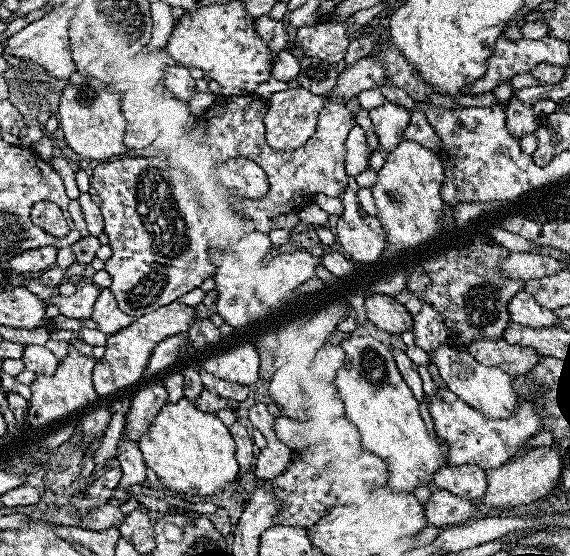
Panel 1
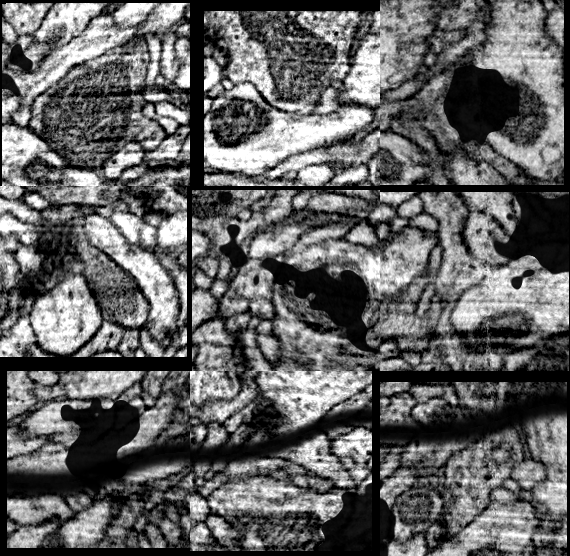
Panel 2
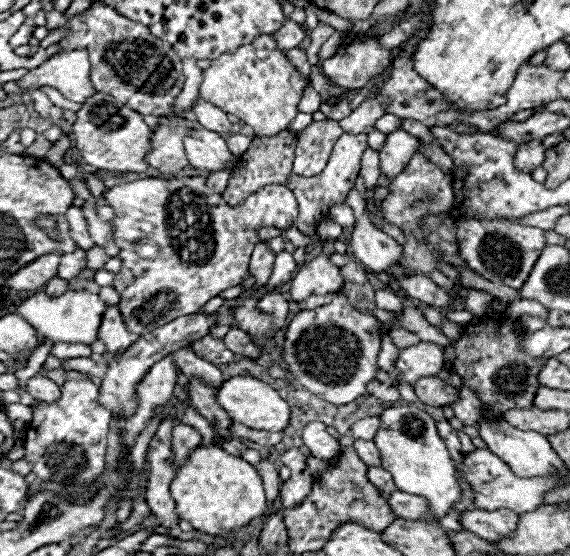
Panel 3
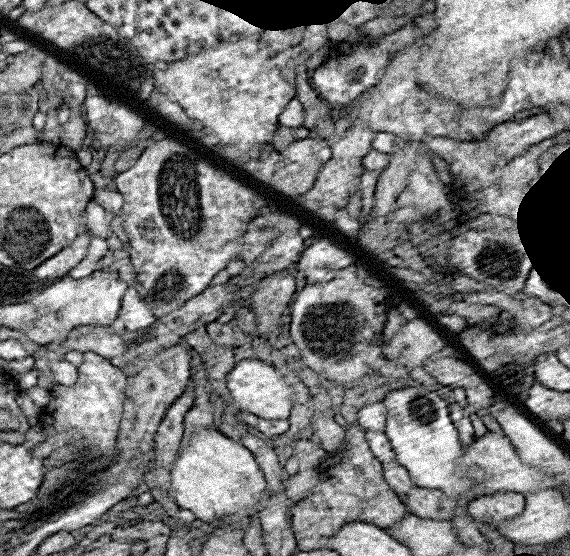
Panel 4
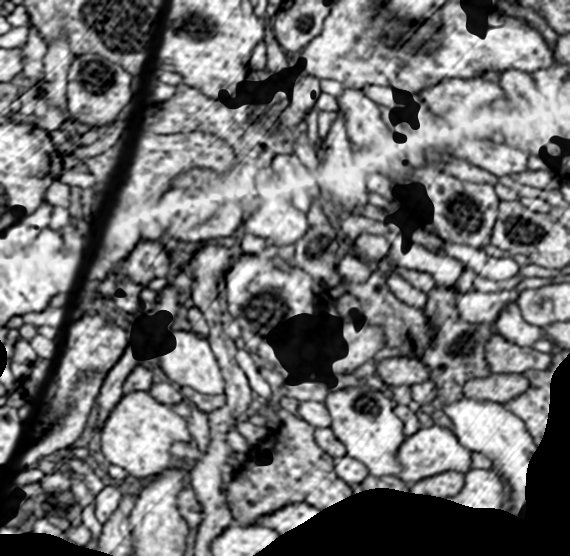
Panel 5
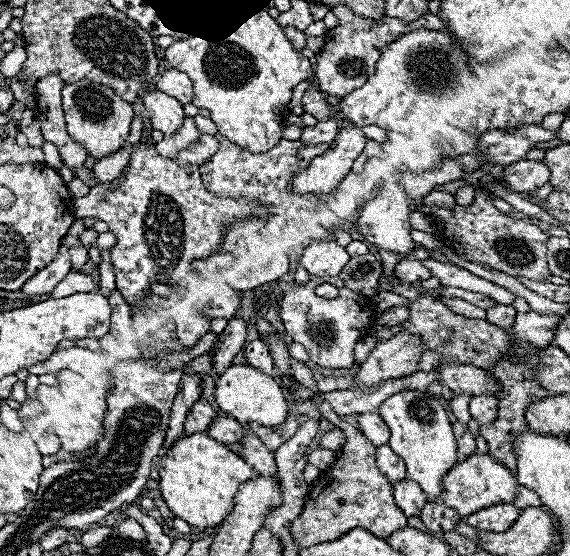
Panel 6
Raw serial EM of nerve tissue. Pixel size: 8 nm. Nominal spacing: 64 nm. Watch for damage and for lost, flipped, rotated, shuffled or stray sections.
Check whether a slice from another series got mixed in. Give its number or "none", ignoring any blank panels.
2

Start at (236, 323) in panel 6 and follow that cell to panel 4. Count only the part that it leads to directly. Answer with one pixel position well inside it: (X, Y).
(219, 363)

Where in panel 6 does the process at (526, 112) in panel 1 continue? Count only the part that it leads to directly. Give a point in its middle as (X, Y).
(527, 177)

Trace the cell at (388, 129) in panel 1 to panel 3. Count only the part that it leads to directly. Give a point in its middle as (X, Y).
(400, 148)

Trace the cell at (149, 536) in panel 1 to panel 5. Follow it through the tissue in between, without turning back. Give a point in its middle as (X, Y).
(108, 500)

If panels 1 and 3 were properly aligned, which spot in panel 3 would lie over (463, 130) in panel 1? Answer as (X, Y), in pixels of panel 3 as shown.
(476, 156)

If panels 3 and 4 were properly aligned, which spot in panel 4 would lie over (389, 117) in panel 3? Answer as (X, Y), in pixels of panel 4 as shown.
(386, 135)

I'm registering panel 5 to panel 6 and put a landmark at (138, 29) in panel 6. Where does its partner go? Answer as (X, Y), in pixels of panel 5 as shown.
(140, 3)

